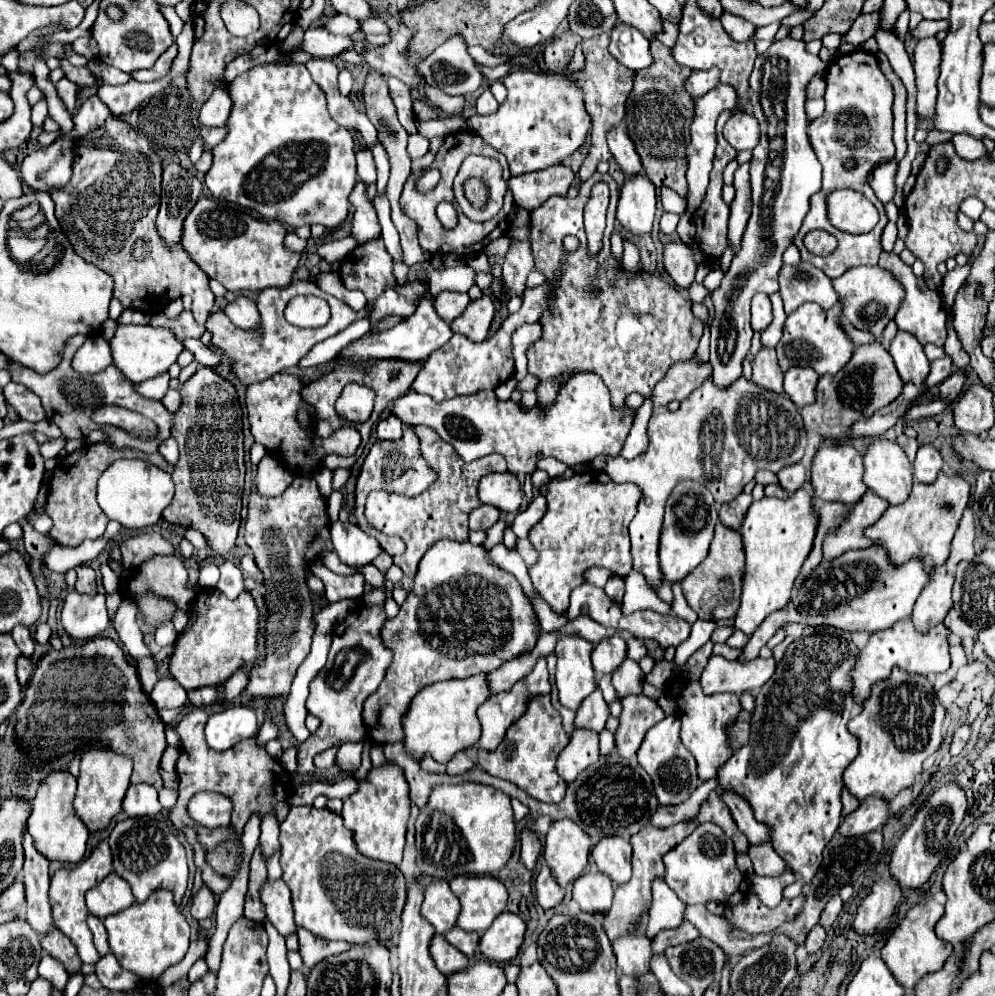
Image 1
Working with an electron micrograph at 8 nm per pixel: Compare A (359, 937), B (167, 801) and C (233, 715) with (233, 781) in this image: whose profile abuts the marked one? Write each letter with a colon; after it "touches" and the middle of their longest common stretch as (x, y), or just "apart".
A: touches (285, 816)
B: touches (176, 801)
C: touches (217, 750)

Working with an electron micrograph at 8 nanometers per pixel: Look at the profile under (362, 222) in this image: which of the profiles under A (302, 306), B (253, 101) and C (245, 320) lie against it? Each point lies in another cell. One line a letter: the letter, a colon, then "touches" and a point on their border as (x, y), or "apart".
A: apart
B: touches (351, 191)
C: apart

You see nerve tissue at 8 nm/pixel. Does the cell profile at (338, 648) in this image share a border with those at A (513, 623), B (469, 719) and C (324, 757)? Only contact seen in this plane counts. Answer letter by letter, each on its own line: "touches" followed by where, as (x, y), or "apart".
A: touches (381, 680)
B: apart
C: touches (322, 751)

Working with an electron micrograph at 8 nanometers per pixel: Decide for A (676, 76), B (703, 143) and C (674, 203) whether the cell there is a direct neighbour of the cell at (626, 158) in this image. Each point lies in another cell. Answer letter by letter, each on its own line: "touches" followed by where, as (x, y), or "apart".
A: touches (633, 145)
B: apart
C: apart

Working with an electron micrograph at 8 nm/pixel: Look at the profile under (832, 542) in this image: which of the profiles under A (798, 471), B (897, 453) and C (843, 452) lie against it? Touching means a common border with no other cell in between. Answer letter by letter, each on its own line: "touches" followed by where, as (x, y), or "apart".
A: apart
B: touches (879, 496)
C: touches (859, 498)

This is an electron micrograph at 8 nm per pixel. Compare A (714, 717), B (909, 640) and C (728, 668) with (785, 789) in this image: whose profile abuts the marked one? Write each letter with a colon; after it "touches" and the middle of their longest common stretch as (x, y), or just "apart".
A: touches (723, 764)
B: touches (851, 676)
C: touches (764, 683)

